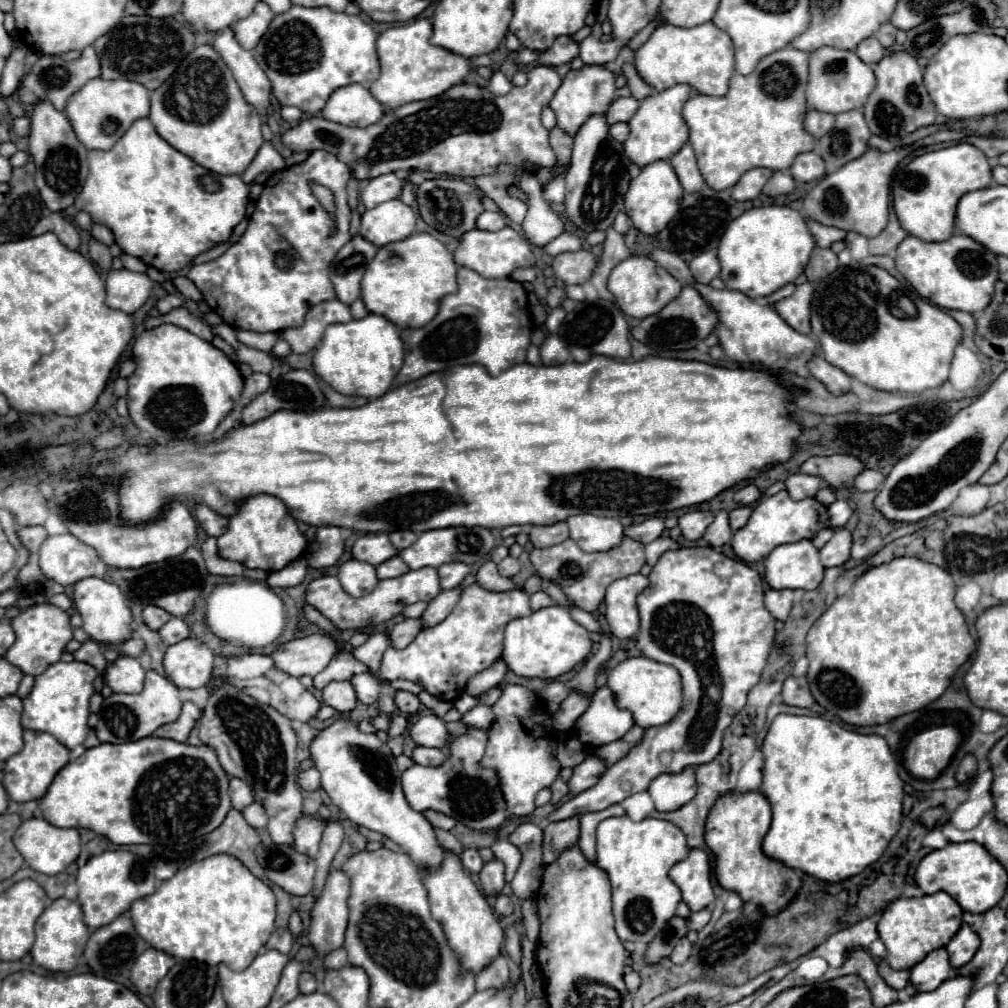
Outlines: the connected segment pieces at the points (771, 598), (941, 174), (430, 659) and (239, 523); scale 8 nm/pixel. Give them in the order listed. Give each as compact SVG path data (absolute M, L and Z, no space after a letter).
M768 589L764 595L764 605L768 607L768 611L772 611L774 619L778 621L786 621L790 609L792 609L792 597L794 591L792 589Z
M956 143L952 147L944 147L938 151L930 151L924 155L914 157L908 165L900 167L894 173L892 179L892 203L894 203L894 213L910 235L924 239L924 241L944 241L954 233L954 215L956 215L956 203L964 193L984 189L992 185L992 175L990 175L990 165L986 155L978 149L972 147L970 143Z
M478 583L464 589L460 601L452 613L432 629L420 631L418 637L402 651L388 647L380 667L380 679L408 679L424 683L426 691L442 701L454 701L466 687L466 681L484 669L488 669L502 655L504 627L518 617L530 615L530 601L522 589L512 591L488 591Z
M252 495L240 501L236 513L230 515L230 523L224 535L218 539L220 555L226 559L244 563L250 569L264 569L264 571L280 571L288 563L302 557L302 551L308 545L306 535L298 529L296 519L290 515L288 507L272 495Z

